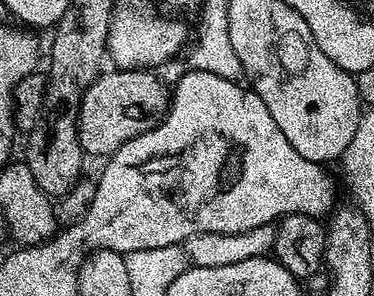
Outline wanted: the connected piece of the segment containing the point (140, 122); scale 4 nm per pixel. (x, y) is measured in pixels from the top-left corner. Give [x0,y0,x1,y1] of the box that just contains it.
[78,68,172,160]

